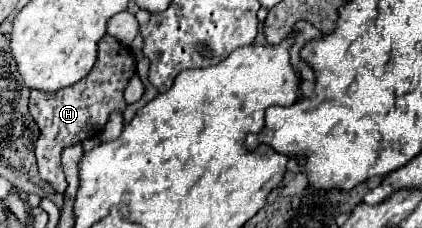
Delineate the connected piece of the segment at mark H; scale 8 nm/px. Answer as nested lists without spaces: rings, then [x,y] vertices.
[[[106,36],[106,40],[100,42],[98,60],[94,68],[78,84],[72,84],[70,88],[62,88],[62,92],[32,90],[30,114],[40,128],[40,136],[36,140],[38,170],[40,170],[40,178],[46,180],[56,192],[66,190],[66,178],[60,164],[62,150],[68,148],[70,144],[80,144],[86,138],[94,138],[88,134],[100,132],[106,126],[112,112],[116,110],[122,112],[126,108],[122,92],[134,74],[136,74],[134,54],[126,46],[122,46],[114,36]]]

